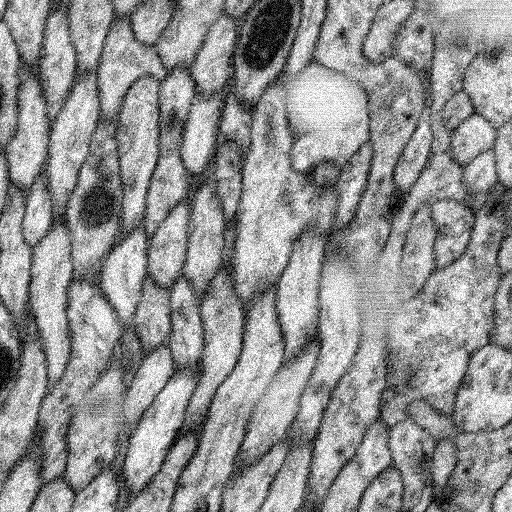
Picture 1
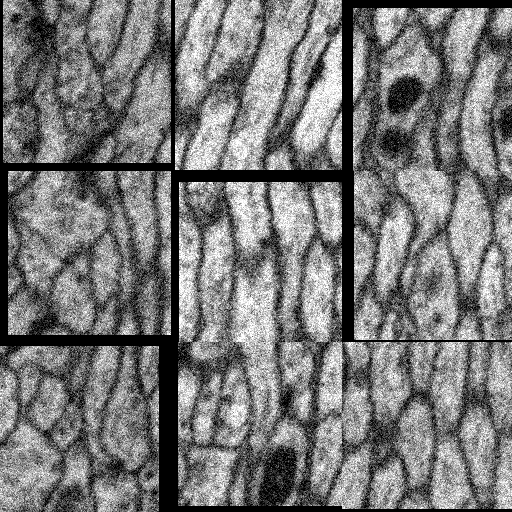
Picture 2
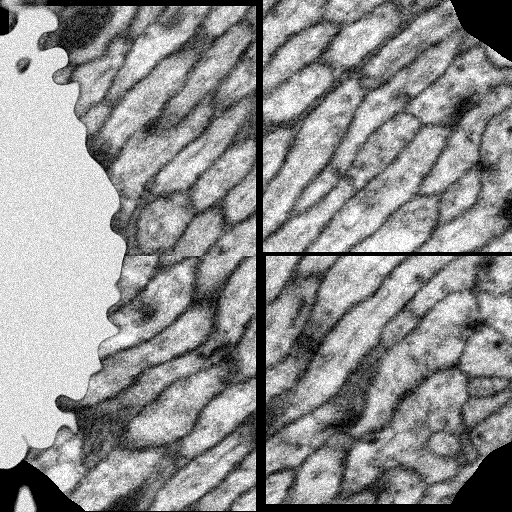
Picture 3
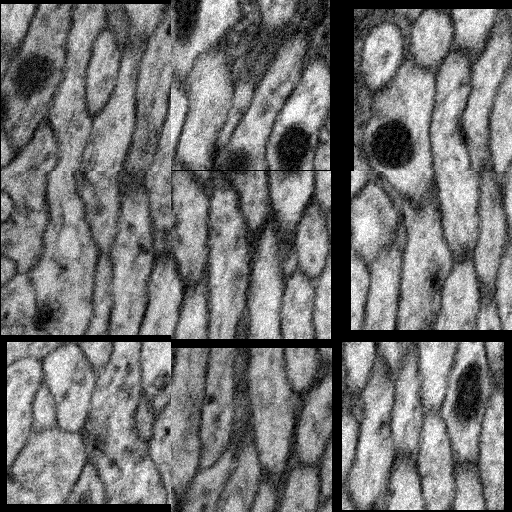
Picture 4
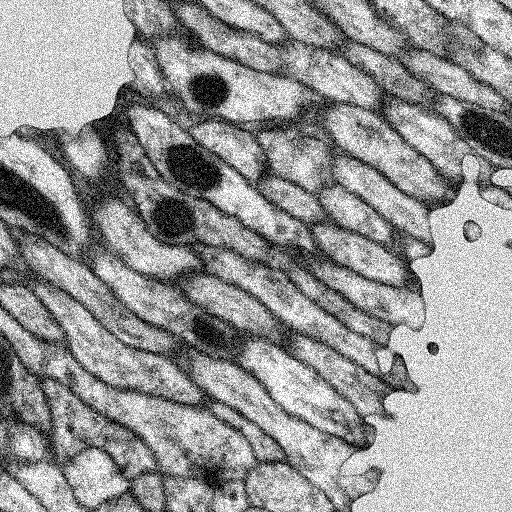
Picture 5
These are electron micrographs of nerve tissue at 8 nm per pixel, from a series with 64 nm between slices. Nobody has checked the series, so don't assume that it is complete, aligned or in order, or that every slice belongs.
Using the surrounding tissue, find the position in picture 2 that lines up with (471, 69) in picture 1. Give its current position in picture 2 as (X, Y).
(54, 473)

